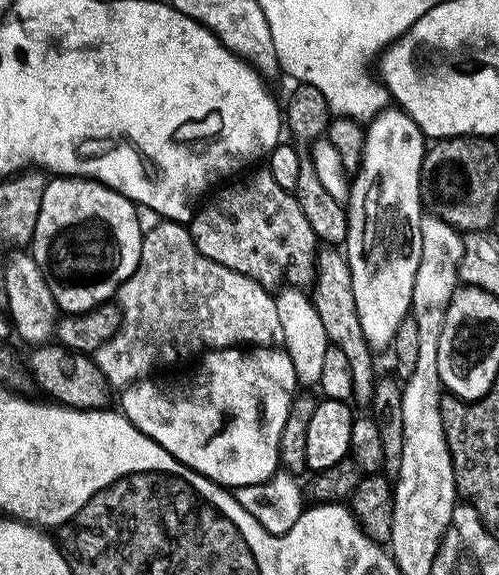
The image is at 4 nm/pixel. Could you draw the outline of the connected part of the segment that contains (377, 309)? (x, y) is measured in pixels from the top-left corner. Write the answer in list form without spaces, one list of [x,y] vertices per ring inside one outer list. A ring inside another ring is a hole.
[[[388,106],[383,112],[377,113],[375,119],[366,125],[363,158],[351,181],[351,198],[345,204],[349,222],[345,255],[353,278],[353,302],[357,302],[357,318],[361,318],[365,342],[375,354],[387,352],[392,347],[398,326],[411,311],[413,282],[417,274],[417,265],[421,263],[423,241],[421,222],[425,215],[425,193],[421,187],[421,171],[424,151],[423,131],[402,108]]]

